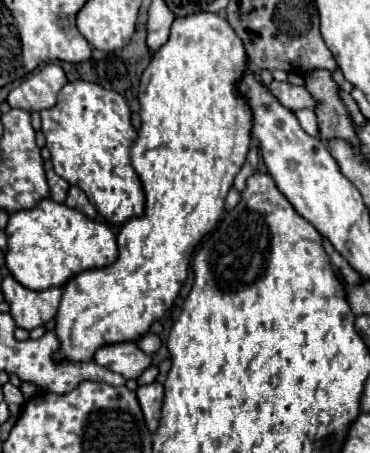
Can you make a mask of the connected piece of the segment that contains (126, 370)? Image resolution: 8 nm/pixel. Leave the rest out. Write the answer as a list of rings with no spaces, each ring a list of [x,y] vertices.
[[[132,341],[102,345],[94,353],[94,363],[124,375],[126,379],[138,379],[140,373],[150,365],[150,357],[142,353]]]

